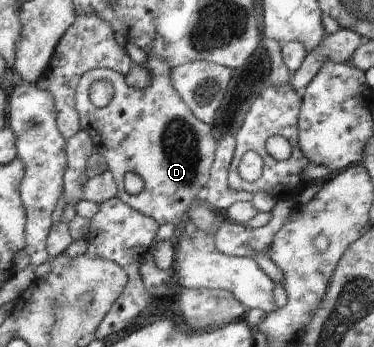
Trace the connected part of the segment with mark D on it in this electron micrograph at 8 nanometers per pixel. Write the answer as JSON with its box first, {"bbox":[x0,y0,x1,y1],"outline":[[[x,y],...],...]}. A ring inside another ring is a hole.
{"bbox":[75,56,216,226],"outline":[[[147,56],[146,69],[150,74],[150,83],[138,89],[127,86],[124,76],[117,71],[101,67],[87,71],[78,80],[75,97],[75,108],[80,118],[80,126],[87,129],[95,152],[106,160],[108,171],[111,172],[118,188],[119,197],[127,206],[133,210],[153,218],[159,226],[173,223],[175,226],[185,217],[187,207],[191,201],[203,196],[207,180],[209,180],[210,168],[212,167],[216,153],[216,140],[211,135],[212,126],[201,122],[192,113],[192,110],[183,102],[176,93],[170,79],[172,69],[163,59]],[[97,78],[107,78],[115,86],[111,104],[105,108],[95,108],[89,100],[89,86]],[[125,172],[135,172],[144,182],[144,189],[137,195],[129,195],[123,187],[123,176]]]}

